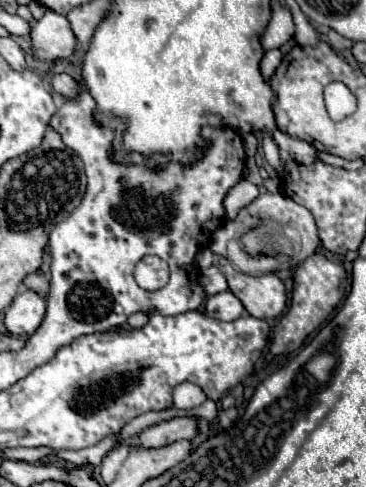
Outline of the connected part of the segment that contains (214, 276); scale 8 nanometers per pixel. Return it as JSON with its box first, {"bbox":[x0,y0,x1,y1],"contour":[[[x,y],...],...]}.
{"bbox":[201,265,227,295],"contour":[[[211,265],[203,275],[201,275],[201,287],[207,295],[215,295],[227,289],[227,281],[223,273],[217,269],[217,265]]]}

